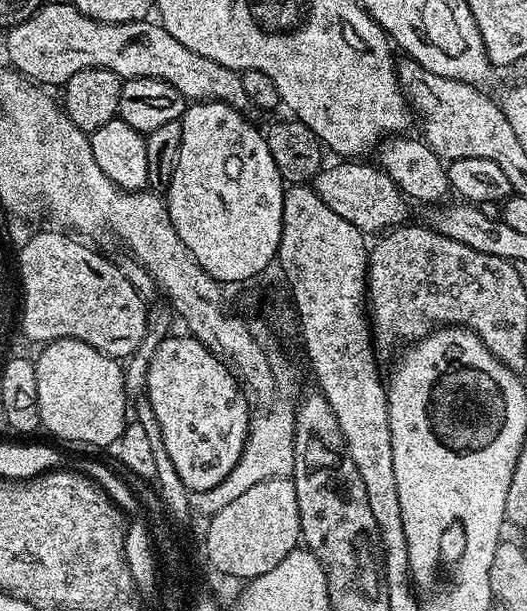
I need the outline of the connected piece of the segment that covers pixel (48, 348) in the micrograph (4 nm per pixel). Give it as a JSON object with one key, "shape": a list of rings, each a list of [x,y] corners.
{"shape":[[[56,339],[43,344],[39,351],[40,356],[35,356],[34,362],[38,373],[38,409],[43,430],[72,443],[111,448],[123,433],[130,415],[130,399],[124,393],[123,366],[115,358],[102,354],[80,339]]]}

